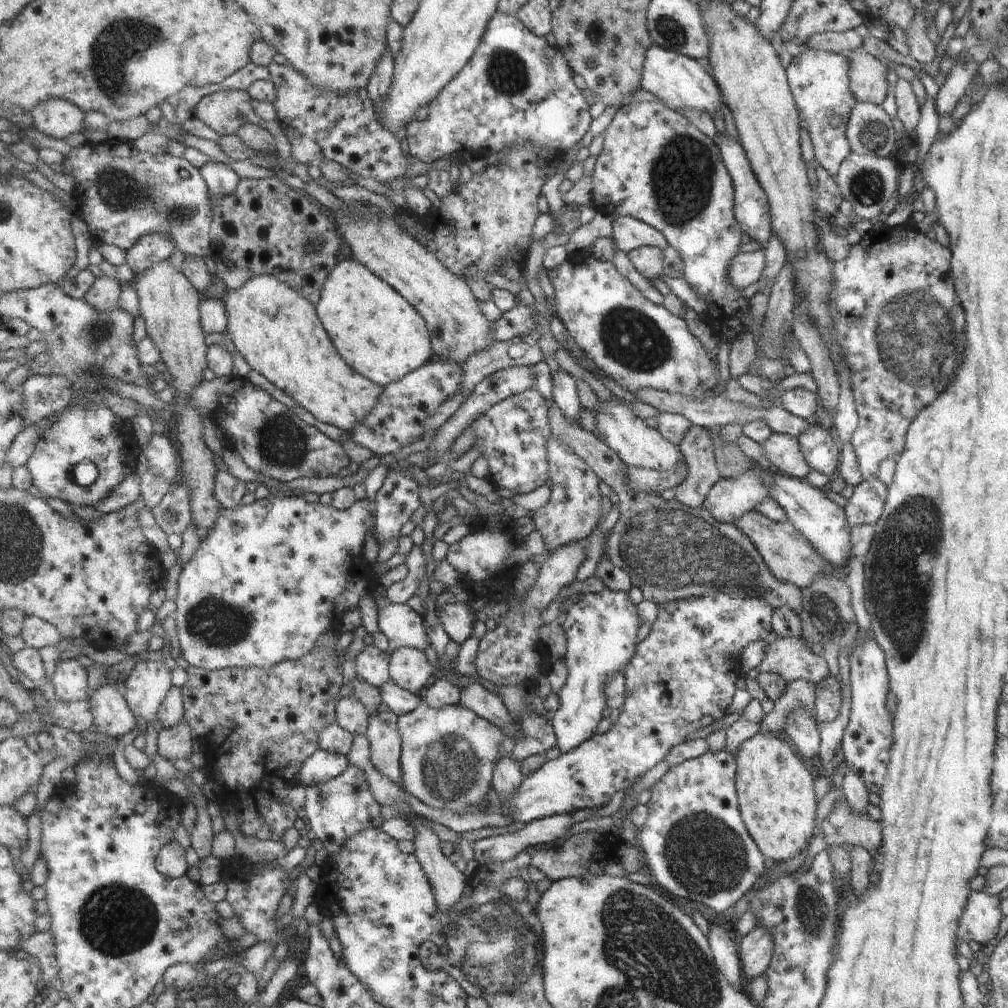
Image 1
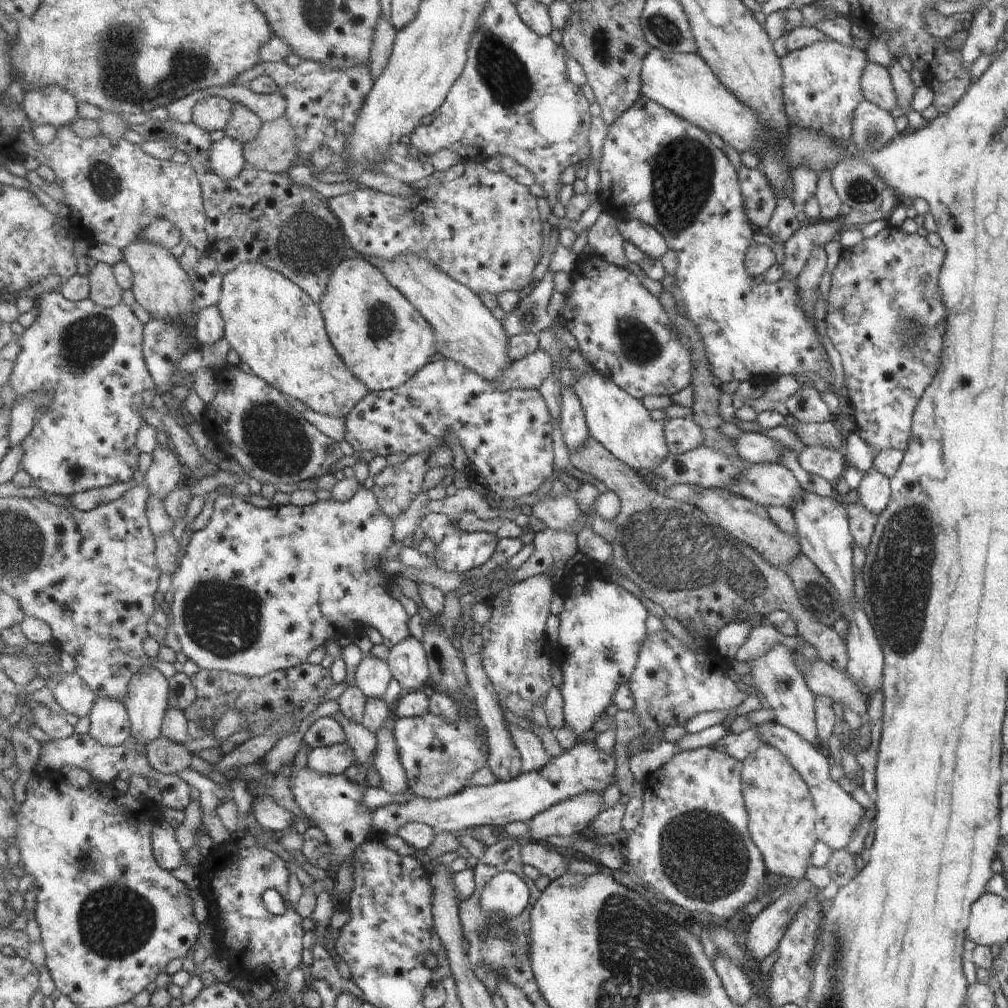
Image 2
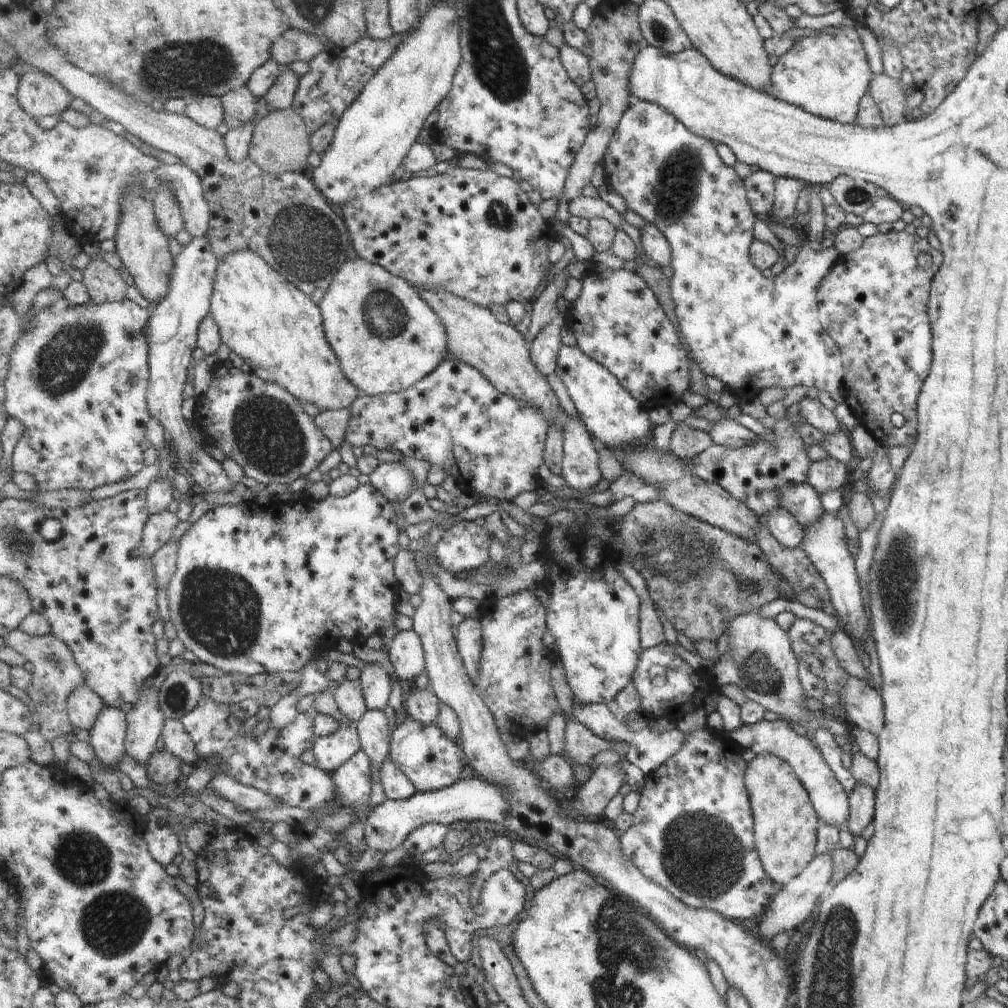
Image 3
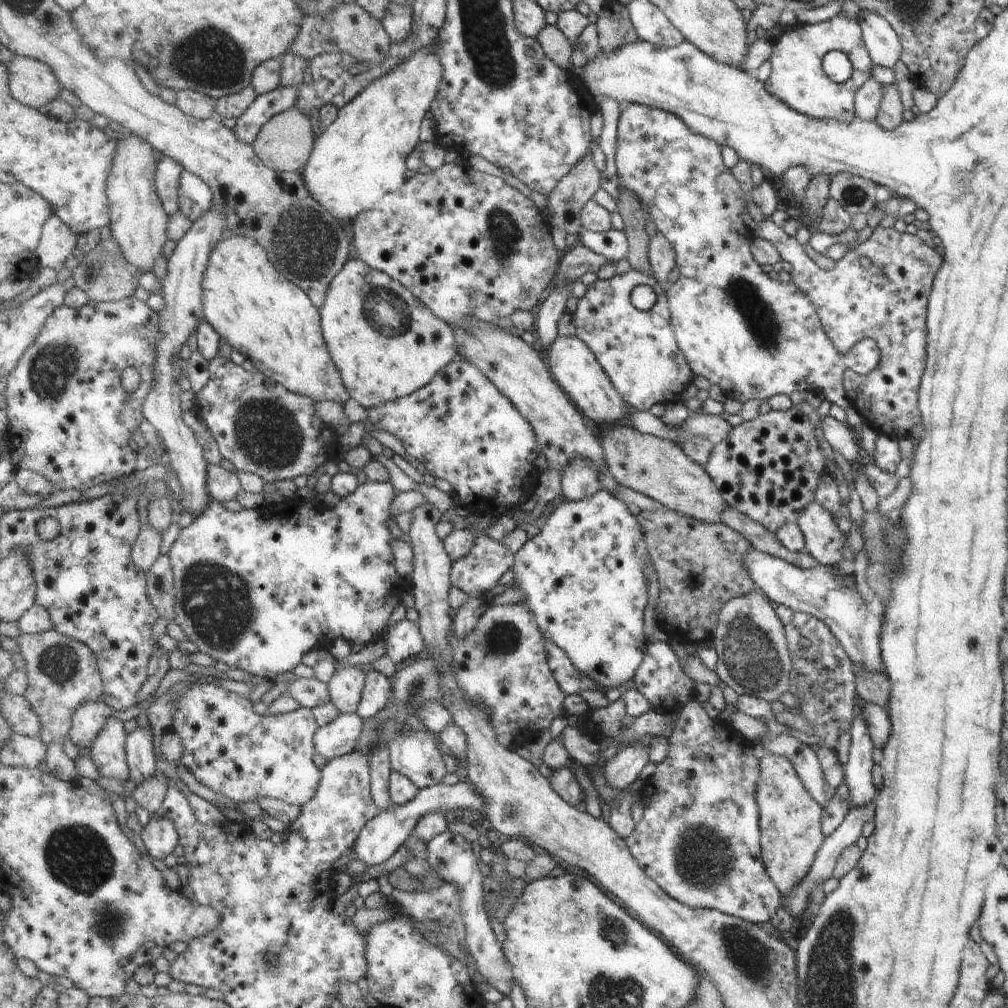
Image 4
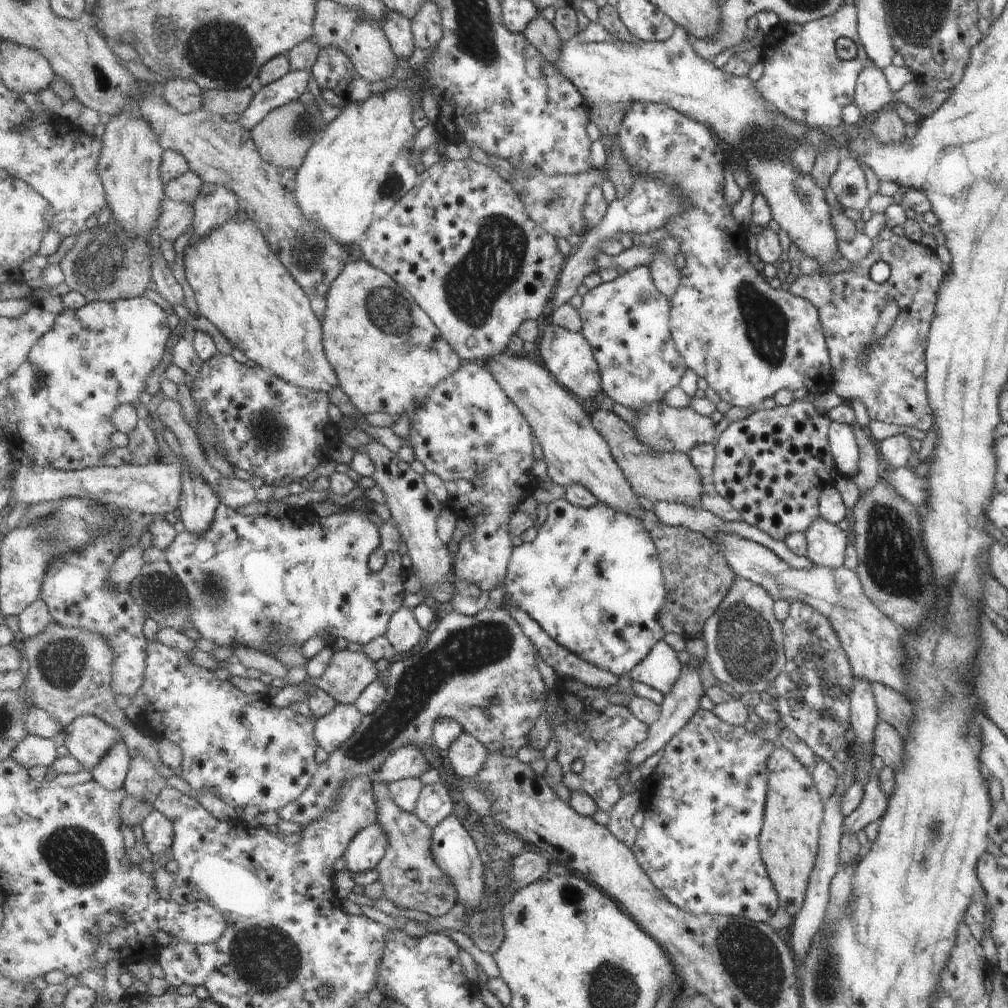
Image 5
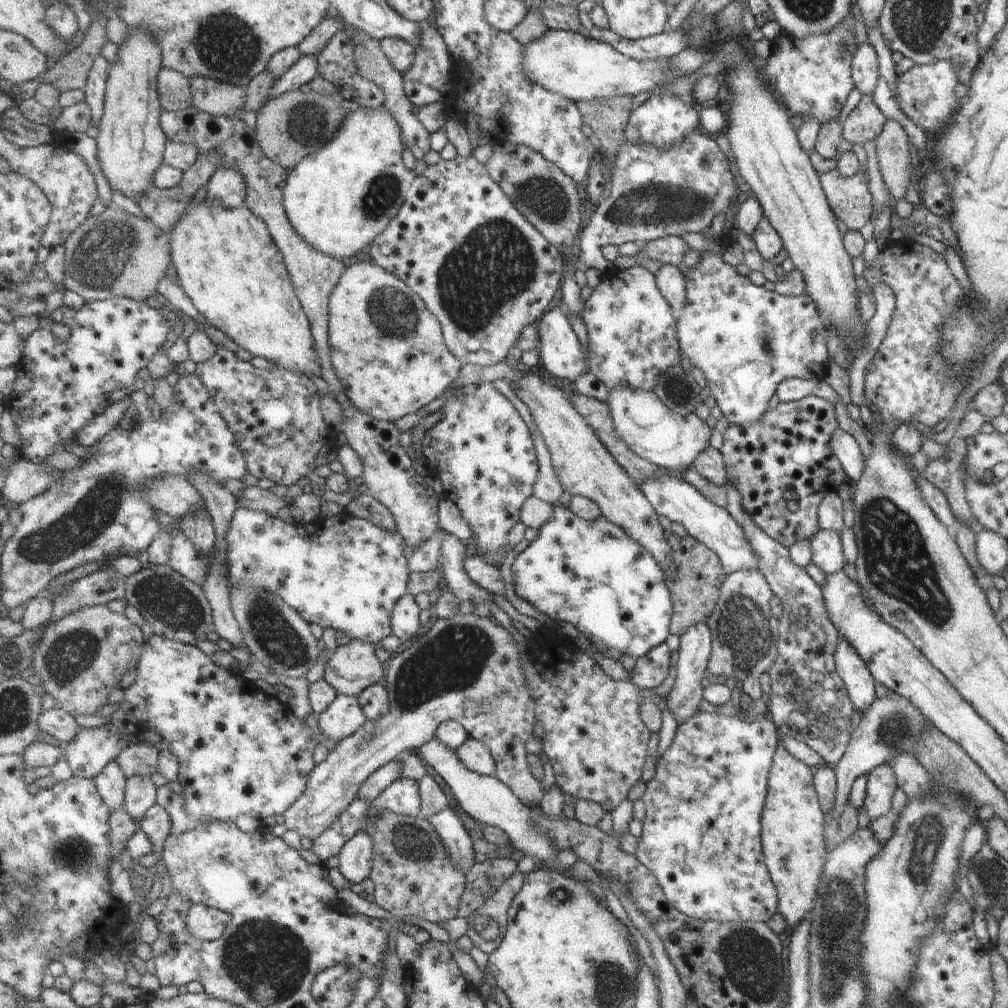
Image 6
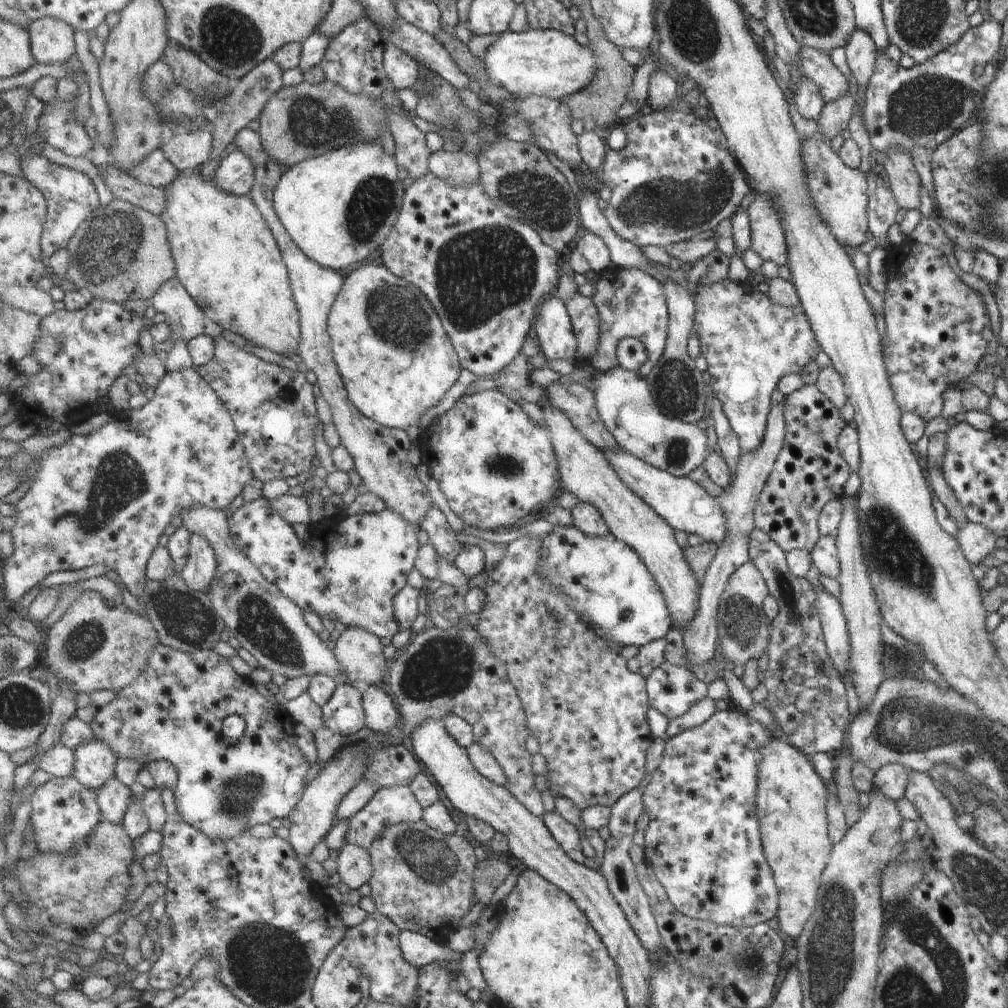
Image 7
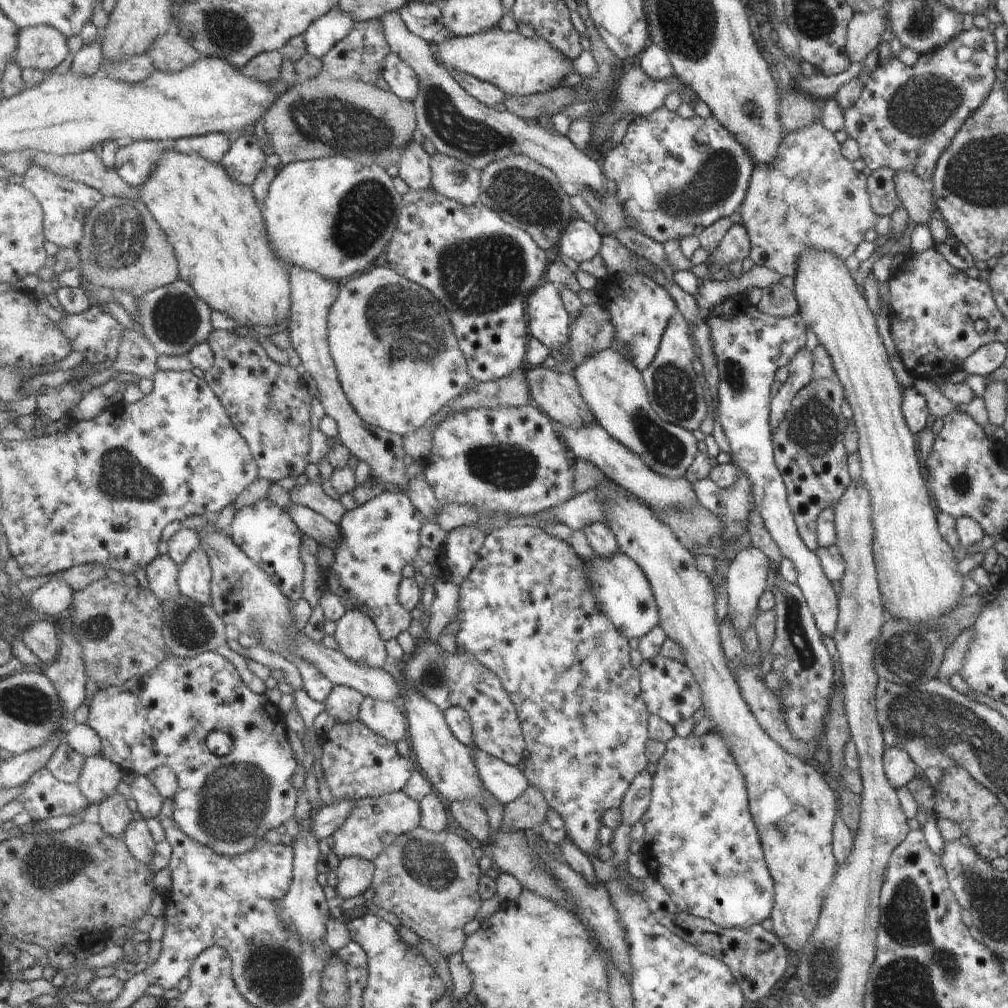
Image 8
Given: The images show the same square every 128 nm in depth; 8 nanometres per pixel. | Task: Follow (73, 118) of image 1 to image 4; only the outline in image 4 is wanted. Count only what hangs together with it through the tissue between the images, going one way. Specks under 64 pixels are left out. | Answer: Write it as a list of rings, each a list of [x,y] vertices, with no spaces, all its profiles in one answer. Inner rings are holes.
[[[17,56],[7,66],[10,68],[10,89],[19,102],[36,109],[59,98],[63,86],[48,64]]]

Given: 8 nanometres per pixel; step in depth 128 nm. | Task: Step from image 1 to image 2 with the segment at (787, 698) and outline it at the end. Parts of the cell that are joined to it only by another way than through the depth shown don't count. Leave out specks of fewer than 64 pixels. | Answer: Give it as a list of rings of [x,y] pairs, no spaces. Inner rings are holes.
[[[751,725],[747,730],[740,733],[727,733],[719,740],[709,744],[709,747],[718,751],[723,751],[725,754],[731,755],[731,758],[738,759],[739,762],[753,750],[757,750],[760,741],[760,732],[757,725]],[[660,741],[656,747],[641,750],[628,758],[629,771],[634,782],[643,784],[653,771],[667,764],[678,753],[677,745],[672,742]]]

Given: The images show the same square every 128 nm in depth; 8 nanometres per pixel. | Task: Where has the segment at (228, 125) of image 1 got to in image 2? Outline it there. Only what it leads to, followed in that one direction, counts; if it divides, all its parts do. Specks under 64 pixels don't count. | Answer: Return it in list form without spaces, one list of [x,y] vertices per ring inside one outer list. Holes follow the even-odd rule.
[[[213,95],[201,99],[193,109],[194,122],[206,131],[225,130],[232,117],[234,101]]]

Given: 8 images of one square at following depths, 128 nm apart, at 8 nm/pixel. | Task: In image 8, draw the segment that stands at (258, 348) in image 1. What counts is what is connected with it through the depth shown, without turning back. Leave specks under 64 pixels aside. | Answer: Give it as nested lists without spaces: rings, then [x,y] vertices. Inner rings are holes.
[[[167,148],[163,154],[155,172],[141,187],[141,201],[170,238],[178,258],[180,278],[191,283],[213,310],[235,318],[239,326],[275,326],[290,318],[292,284],[288,266],[272,247],[252,187],[240,185],[220,163]]]

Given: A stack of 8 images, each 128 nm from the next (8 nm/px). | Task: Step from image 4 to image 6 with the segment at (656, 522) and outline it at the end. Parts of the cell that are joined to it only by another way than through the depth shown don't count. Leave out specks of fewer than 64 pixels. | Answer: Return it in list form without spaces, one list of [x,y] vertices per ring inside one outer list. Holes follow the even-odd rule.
[[[671,534],[667,539],[672,546],[672,560],[674,561],[674,567],[664,573],[666,585],[669,587],[674,601],[674,616],[670,634],[682,637],[691,628],[691,625],[706,622],[716,608],[719,589],[727,574],[723,570],[722,563],[718,561],[718,555],[710,548],[703,546],[698,539],[694,539],[689,534],[684,537]]]

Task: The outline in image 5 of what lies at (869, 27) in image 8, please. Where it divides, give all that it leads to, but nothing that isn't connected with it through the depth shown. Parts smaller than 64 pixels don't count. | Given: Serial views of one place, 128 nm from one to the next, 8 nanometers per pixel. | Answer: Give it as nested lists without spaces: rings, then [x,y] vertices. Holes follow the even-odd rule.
[[[869,60],[858,74],[852,103],[859,109],[861,119],[872,117],[879,109],[896,103],[896,96],[887,86],[883,73]]]

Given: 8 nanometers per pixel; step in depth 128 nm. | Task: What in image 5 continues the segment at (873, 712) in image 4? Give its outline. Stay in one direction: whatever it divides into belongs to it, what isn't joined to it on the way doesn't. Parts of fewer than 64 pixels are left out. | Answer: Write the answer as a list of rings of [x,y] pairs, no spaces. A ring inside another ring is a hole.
[[[880,720],[879,724],[874,728],[872,752],[883,761],[885,766],[892,768],[893,772],[902,765],[902,738],[884,720]]]

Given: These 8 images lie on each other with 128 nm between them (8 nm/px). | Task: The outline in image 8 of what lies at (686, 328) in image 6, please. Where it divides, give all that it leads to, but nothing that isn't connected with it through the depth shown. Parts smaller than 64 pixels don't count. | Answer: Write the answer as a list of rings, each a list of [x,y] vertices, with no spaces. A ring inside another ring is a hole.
[[[735,293],[725,297],[721,302],[714,304],[706,313],[706,322],[710,337],[709,344],[716,360],[718,372],[718,396],[714,407],[717,422],[723,430],[725,438],[731,449],[731,458],[735,462],[736,470],[741,471],[750,482],[751,492],[754,498],[755,510],[760,512],[765,530],[778,546],[781,556],[787,557],[797,571],[795,584],[800,588],[805,602],[812,614],[814,625],[820,636],[832,636],[836,627],[838,604],[837,597],[827,577],[823,574],[818,558],[801,542],[796,531],[796,526],[786,501],[786,488],[782,478],[774,465],[772,453],[772,436],[768,423],[769,403],[771,396],[771,383],[774,380],[775,371],[779,367],[786,367],[794,358],[798,350],[805,347],[806,326],[799,313],[789,316],[774,317],[759,312],[755,305],[747,301],[746,294]]]

